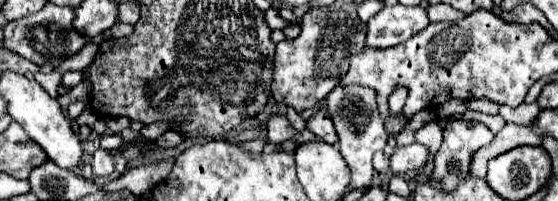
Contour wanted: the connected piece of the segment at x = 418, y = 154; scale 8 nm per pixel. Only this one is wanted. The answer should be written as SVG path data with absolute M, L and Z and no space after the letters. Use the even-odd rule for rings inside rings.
M412 143L408 147L396 147L394 155L390 157L390 171L400 175L410 169L418 169L428 159L428 149L420 143Z

